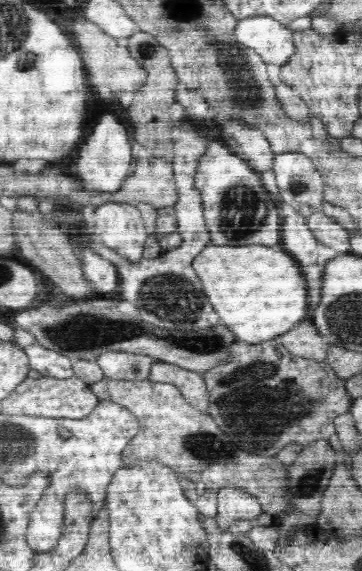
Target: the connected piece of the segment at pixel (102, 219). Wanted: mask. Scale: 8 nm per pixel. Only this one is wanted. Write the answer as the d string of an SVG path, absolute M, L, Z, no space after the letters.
M109 202L94 211L95 239L130 262L140 262L148 239L140 211L130 202Z

